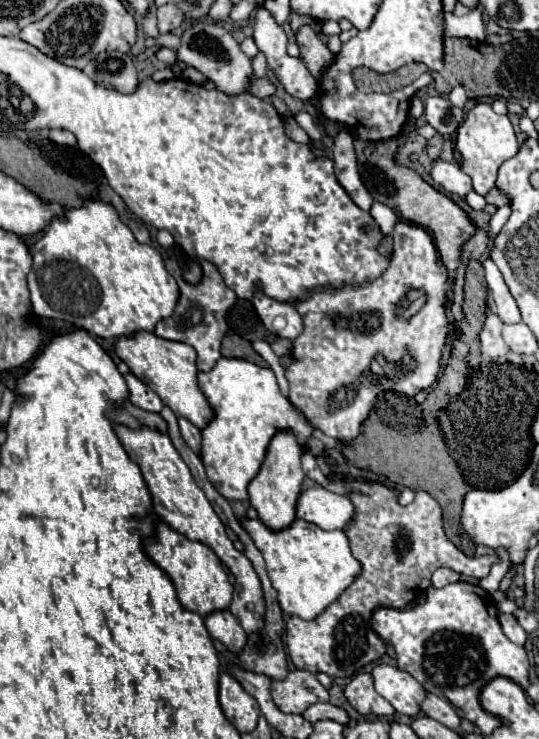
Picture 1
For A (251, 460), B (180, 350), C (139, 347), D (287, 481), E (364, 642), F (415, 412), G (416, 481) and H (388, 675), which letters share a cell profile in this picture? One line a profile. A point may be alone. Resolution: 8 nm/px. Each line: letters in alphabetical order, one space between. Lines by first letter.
A
B C
D
E
F G
H

